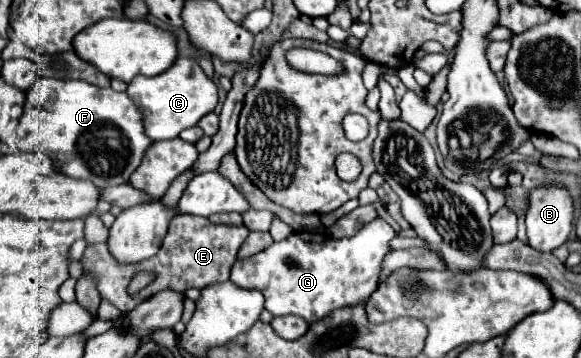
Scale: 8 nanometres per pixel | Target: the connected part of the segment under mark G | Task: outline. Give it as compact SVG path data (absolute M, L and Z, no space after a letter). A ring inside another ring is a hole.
M381 218L365 224L353 238L341 238L341 240L333 240L323 232L293 232L289 238L281 242L273 242L263 252L245 260L237 260L233 264L231 278L233 278L233 284L241 288L257 288L265 296L265 308L273 316L297 314L307 322L317 322L329 316L337 308L359 306L361 302L369 300L369 296L379 286L381 262L385 254L391 250L389 242L393 238L395 238L395 230Z

